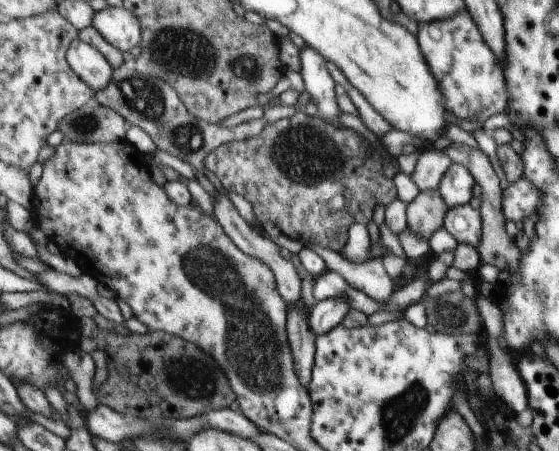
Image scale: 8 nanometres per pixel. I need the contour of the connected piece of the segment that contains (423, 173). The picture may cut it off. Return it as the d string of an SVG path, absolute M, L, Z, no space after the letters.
M426 148L419 152L412 179L420 191L439 189L442 179L452 167L453 161L445 150Z

